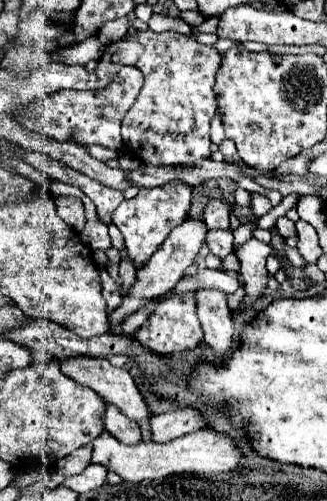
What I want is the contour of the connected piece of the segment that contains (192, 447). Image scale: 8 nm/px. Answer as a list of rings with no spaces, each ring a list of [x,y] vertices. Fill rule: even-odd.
[[[201,429],[193,431],[189,435],[183,435],[177,439],[167,441],[163,445],[157,443],[139,443],[139,445],[123,445],[111,437],[111,433],[103,431],[93,443],[93,455],[91,463],[105,465],[109,471],[117,473],[123,481],[139,483],[145,479],[163,479],[174,474],[193,471],[193,473],[229,473],[239,467],[243,461],[241,451],[235,447],[235,443],[221,433]],[[125,451],[131,451],[129,455]]]

